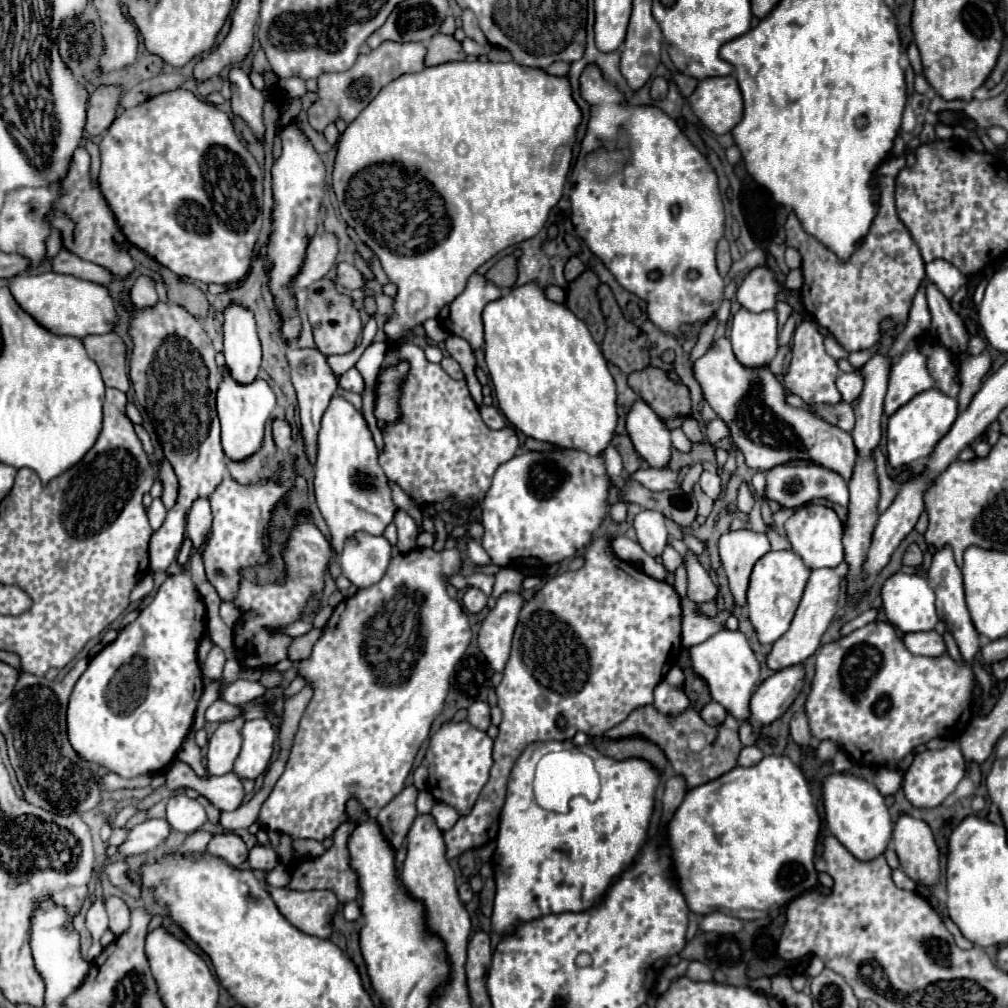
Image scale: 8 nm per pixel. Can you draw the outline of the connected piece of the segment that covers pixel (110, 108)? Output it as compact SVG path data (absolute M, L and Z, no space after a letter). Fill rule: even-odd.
M99 86L93 92L91 106L87 110L87 124L85 124L85 130L89 136L97 136L111 126L111 122L115 120L117 100L119 100L119 88L115 86L109 86L109 88Z

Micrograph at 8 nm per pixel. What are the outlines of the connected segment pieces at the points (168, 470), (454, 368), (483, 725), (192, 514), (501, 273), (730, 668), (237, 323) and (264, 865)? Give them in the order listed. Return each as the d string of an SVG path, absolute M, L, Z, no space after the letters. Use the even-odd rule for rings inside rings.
M161 460L159 480L163 484L161 500L163 500L165 508L171 508L175 504L175 498L177 498L177 492L179 492L179 482L177 482L177 476L175 476L175 472L173 472L173 468L171 468L171 464L167 460Z
M445 356L445 358L441 360L441 366L443 366L443 370L445 370L451 378L455 378L455 380L461 380L461 378L463 378L463 372L461 372L459 362L453 360L451 356Z
M475 702L469 706L469 718L467 718L475 728L487 730L491 726L491 714L489 714L489 704L485 702Z
M197 498L187 514L187 536L193 540L195 548L203 546L211 524L213 524L213 516L209 508L209 498Z
M505 256L497 264L493 264L487 274L485 274L493 284L499 288L511 288L513 282L517 280L517 258L515 256ZM515 276L515 280L513 280Z
M721 630L709 640L705 640L699 646L693 646L691 650L691 664L693 670L709 684L711 696L715 702L723 704L723 708L735 716L737 720L745 722L749 720L749 700L753 696L753 690L757 688L759 682L759 660L755 658L755 652L751 650L745 634L741 632L731 632L731 630Z
M230 304L224 313L223 337L225 362L231 376L241 384L253 382L261 364L261 344L253 312L240 304Z
M255 844L249 850L249 866L251 868L259 868L259 870L273 870L279 864L277 852L271 846L263 846L263 844Z

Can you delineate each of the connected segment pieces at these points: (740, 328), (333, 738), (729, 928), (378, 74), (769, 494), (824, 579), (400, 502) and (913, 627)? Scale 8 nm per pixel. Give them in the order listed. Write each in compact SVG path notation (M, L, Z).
M741 308L731 320L731 344L743 366L769 366L777 354L777 314L765 310L753 314Z
M415 548L409 554L397 554L391 560L391 564L387 568L387 574L383 576L381 582L377 582L377 584L373 584L373 586L369 586L365 590L357 590L353 596L349 596L347 600L343 600L343 602L339 602L335 606L329 622L323 628L321 638L313 646L311 656L307 660L299 662L297 674L301 678L305 678L305 682L313 688L313 698L309 700L309 704L307 704L307 708L305 708L305 712L301 716L299 730L297 730L297 736L295 736L287 766L285 766L285 772L281 774L281 778L277 780L273 792L269 794L265 804L261 806L259 822L263 824L263 828L289 834L291 838L313 838L313 840L321 842L323 838L331 838L335 828L347 820L345 802L349 798L359 798L363 808L383 808L395 794L399 794L403 790L405 778L411 772L411 766L413 766L413 760L417 756L417 750L429 738L431 724L433 724L433 720L437 718L437 714L443 708L443 702L445 702L445 696L447 696L447 690L449 690L451 674L453 674L457 662L461 660L461 656L465 654L465 650L467 650L467 646L471 644L471 638L473 638L467 612L459 604L459 600L455 600L455 598L451 598L447 594L447 580L461 572L461 564L463 564L463 560L461 560L461 552L457 548L439 550L439 552L435 552L433 548Z
M713 912L701 918L701 930L705 932L717 932L717 934L735 934L743 930L743 920L725 916L721 912Z
M383 42L377 50L371 54L361 54L353 68L341 74L321 74L319 82L319 100L311 106L309 110L309 124L323 132L329 122L335 122L337 118L343 118L345 122L351 122L359 116L359 112L377 96L377 92L387 86L391 80L409 74L409 72L419 72L425 68L425 54L427 48L421 42Z
M773 466L765 472L767 484L765 484L765 498L777 502L781 508L797 510L811 500L829 500L839 506L849 504L849 492L847 482L833 470L823 466Z
M841 562L833 570L829 570L829 568L811 570L811 578L807 582L801 604L795 612L795 618L793 618L789 630L773 644L773 650L767 658L767 664L769 664L771 670L781 670L781 668L787 668L791 664L799 664L799 662L807 660L817 650L823 632L829 628L829 624L831 624L831 620L837 612L839 588L841 588L841 580L847 576L847 570L849 570L849 566L845 562Z
M391 482L391 490L393 490L393 500L395 500L395 504L399 506L399 508L403 508L405 512L409 512L415 520L417 520L417 524L421 526L421 510L417 510L415 506L413 506L413 502L399 490L399 486L397 484L393 484Z
M897 572L889 576L881 588L881 600L883 600L883 610L887 616L887 622L901 630L903 634L907 632L929 632L937 624L937 612L935 612L935 592L931 590L929 582L921 574L905 574Z

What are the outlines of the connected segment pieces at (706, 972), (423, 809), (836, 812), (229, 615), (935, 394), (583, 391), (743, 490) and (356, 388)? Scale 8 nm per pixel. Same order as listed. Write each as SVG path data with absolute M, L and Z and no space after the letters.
M689 962L689 970L687 970L687 976L695 982L709 982L713 980L713 972L707 964L701 964L701 962Z
M427 790L419 792L416 801L416 807L419 814L428 814L431 812L431 808L435 803L435 799L432 797L433 795Z
M831 774L821 782L825 826L855 858L873 860L881 856L891 840L893 822L881 792L865 778L853 774Z
M223 602L221 604L221 618L223 618L223 622L229 628L233 628L239 622L239 618L241 618L241 610L235 604L231 604L231 602Z
M931 388L917 394L895 414L891 414L887 424L887 460L893 468L903 468L919 460L927 460L935 444L949 432L957 418L957 398L941 394L941 390Z
M533 280L533 282L527 282L523 286L513 286L505 296L489 302L485 306L485 310L483 310L483 328L485 328L485 360L487 360L487 366L489 366L491 380L495 384L497 398L499 398L499 410L505 414L505 418L515 428L519 428L525 436L531 436L531 438L537 438L537 440L543 440L543 442L551 442L551 444L557 444L561 448L585 450L591 456L597 456L599 452L603 452L609 446L609 442L613 440L613 434L615 434L615 426L617 426L617 392L615 392L615 382L613 382L613 376L611 376L611 372L607 368L607 360L601 354L601 348L595 344L595 340L593 340L593 336L591 336L591 332L589 332L589 328L585 326L583 320L579 320L563 304L547 300L543 288Z
M743 482L743 484L739 486L737 508L739 508L739 512L745 512L745 514L749 514L749 512L753 510L753 504L755 504L755 498L753 498L753 494L751 494L751 486L749 486L747 482Z
M351 368L351 370L347 370L347 372L341 376L339 386L345 388L345 390L349 390L349 392L363 394L363 390L365 390L365 380L361 378L361 374L359 374L357 368Z

